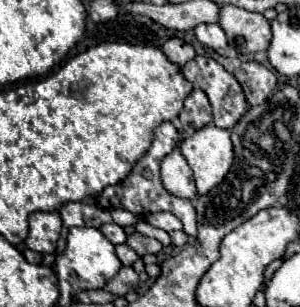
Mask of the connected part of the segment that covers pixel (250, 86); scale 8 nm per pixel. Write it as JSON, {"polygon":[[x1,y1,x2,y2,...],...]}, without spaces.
{"polygon":[[219,58,219,62,237,78,249,106,259,106,261,102,267,102,273,90,277,90,275,74,259,62,245,62,239,58]]}

